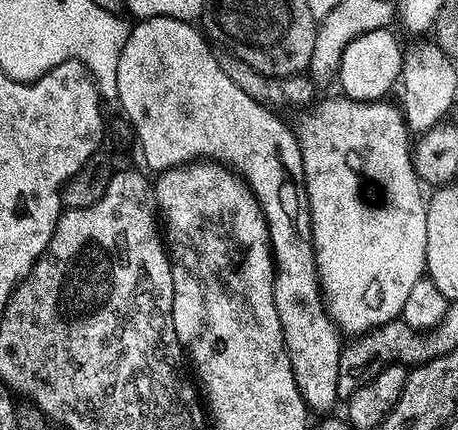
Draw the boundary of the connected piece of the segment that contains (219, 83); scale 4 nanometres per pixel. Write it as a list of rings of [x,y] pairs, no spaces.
[[[147,18],[138,21],[130,29],[129,38],[123,45],[122,54],[119,56],[118,64],[118,96],[116,101],[121,104],[120,113],[129,119],[129,125],[133,128],[136,145],[141,145],[141,154],[145,157],[147,165],[153,169],[153,172],[171,170],[175,166],[196,163],[198,160],[208,160],[210,163],[224,167],[232,171],[237,178],[243,180],[250,193],[257,200],[261,207],[261,213],[265,216],[265,223],[269,229],[269,244],[273,252],[273,291],[275,292],[275,308],[279,312],[279,324],[283,328],[283,340],[285,341],[285,350],[289,353],[291,360],[291,372],[295,376],[295,384],[303,396],[306,407],[310,411],[321,410],[317,412],[329,412],[333,405],[339,402],[337,397],[337,384],[339,382],[339,356],[343,345],[342,335],[339,333],[339,327],[333,321],[329,314],[325,295],[321,291],[321,277],[317,274],[317,257],[313,251],[313,225],[309,215],[309,201],[305,191],[305,173],[303,172],[303,160],[301,159],[301,145],[297,143],[296,133],[292,129],[288,130],[280,122],[278,115],[274,111],[261,106],[251,96],[240,90],[236,84],[231,84],[231,76],[223,72],[218,55],[213,55],[210,43],[207,41],[204,33],[192,21],[182,20],[180,18]]]

